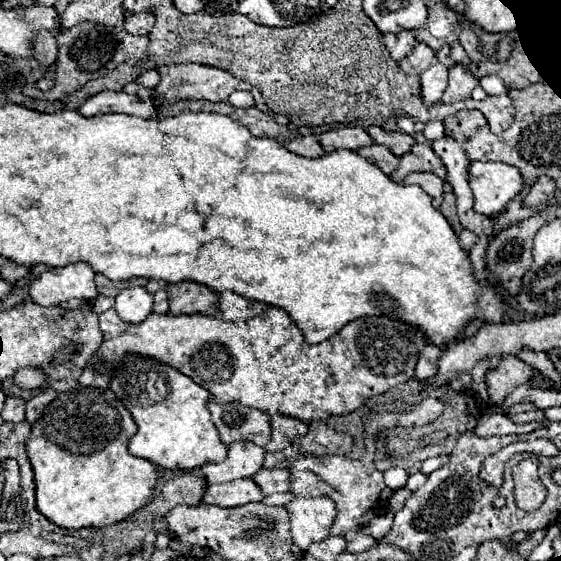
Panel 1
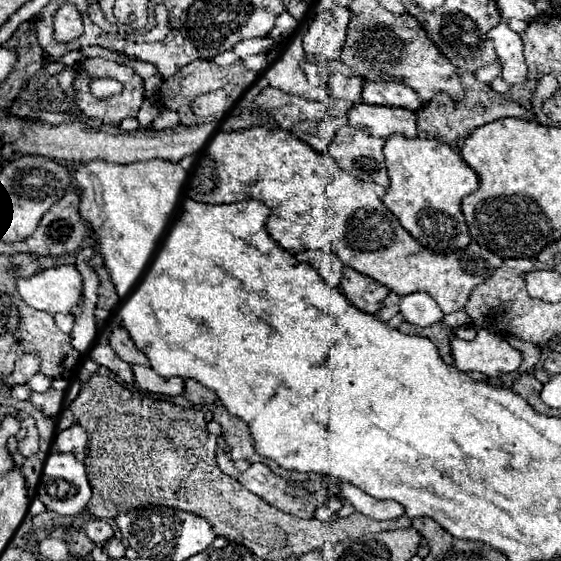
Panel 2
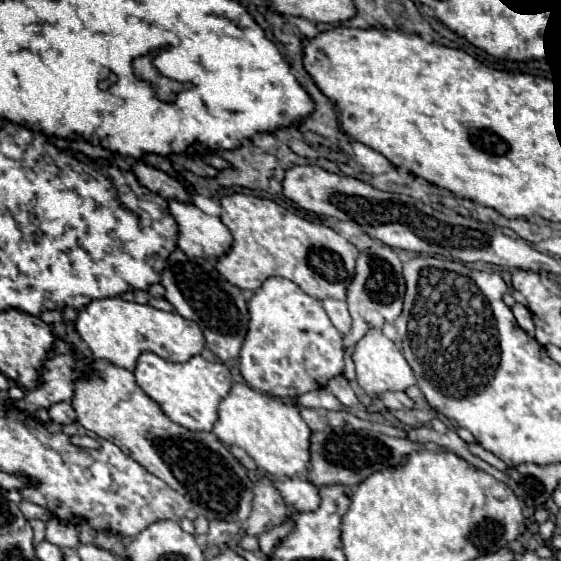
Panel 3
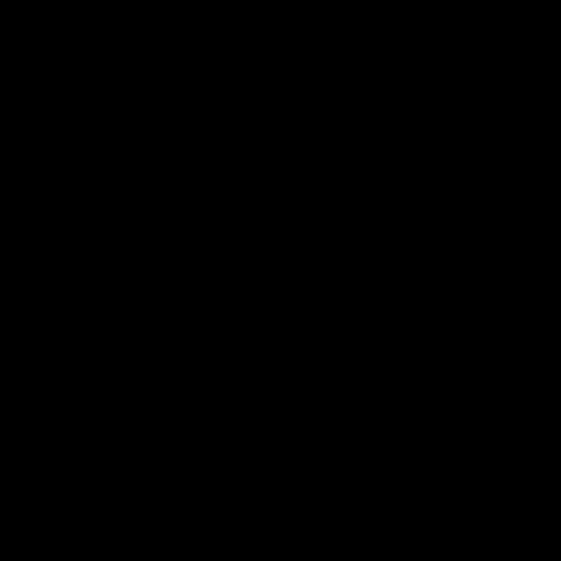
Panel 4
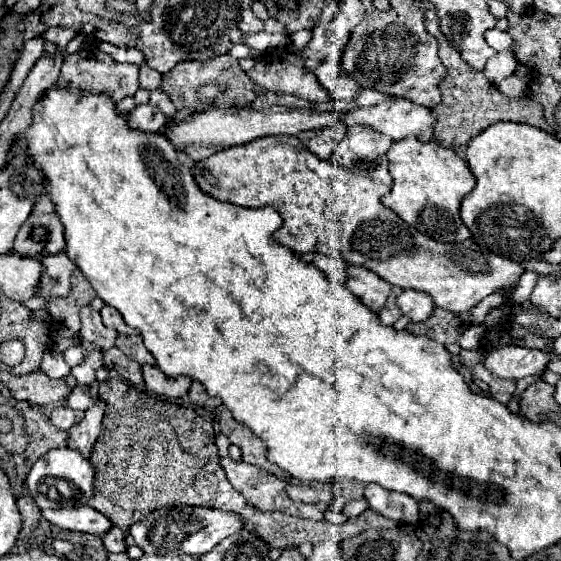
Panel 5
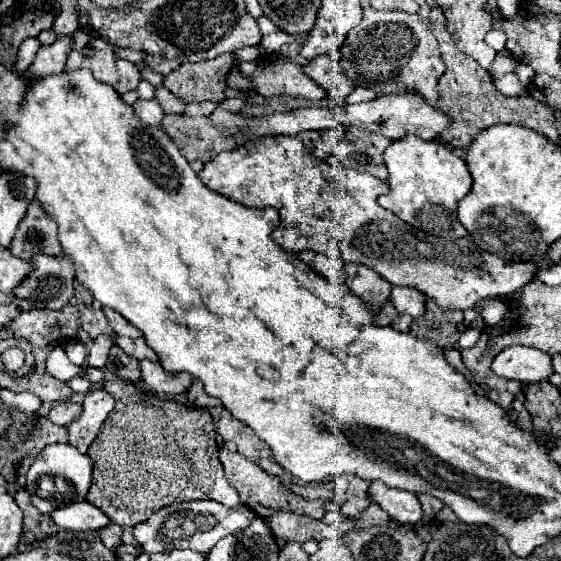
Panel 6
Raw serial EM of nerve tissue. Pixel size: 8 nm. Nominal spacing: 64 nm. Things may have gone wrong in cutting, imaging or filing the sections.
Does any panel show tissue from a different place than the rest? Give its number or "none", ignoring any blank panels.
3

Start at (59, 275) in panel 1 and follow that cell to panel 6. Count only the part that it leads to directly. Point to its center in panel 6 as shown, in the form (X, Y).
(524, 364)

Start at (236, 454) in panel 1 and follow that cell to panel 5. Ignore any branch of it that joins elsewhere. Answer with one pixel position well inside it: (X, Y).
(397, 119)

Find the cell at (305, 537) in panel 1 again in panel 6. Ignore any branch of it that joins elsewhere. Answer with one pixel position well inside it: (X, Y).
(340, 12)

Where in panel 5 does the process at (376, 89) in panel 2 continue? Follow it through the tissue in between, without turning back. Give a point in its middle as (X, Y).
(369, 98)

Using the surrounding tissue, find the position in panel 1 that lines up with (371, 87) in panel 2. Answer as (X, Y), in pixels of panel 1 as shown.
(257, 492)

